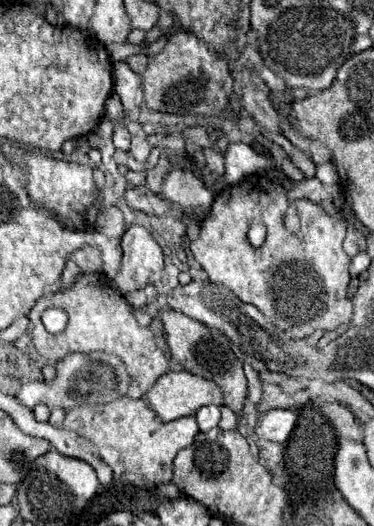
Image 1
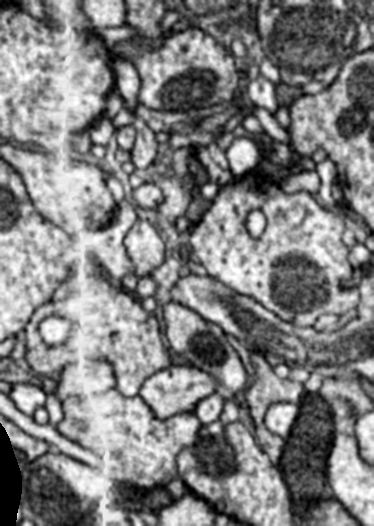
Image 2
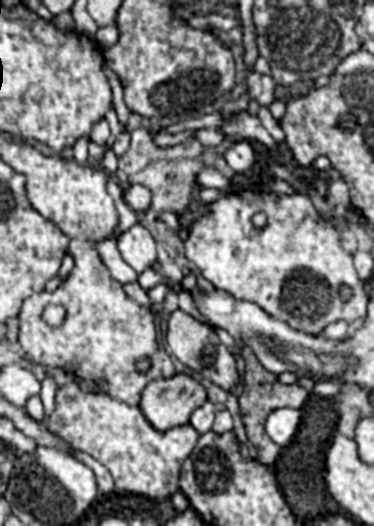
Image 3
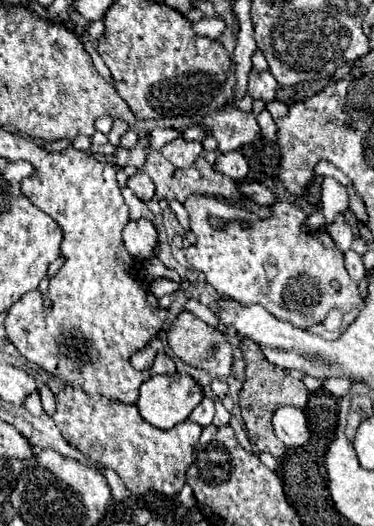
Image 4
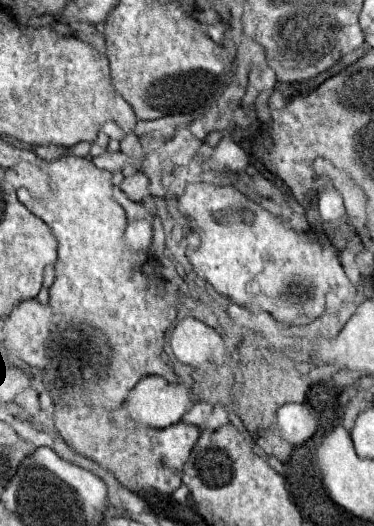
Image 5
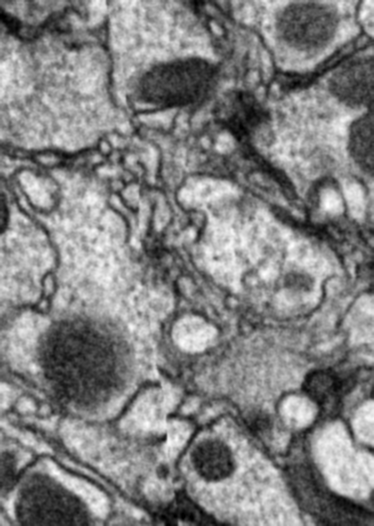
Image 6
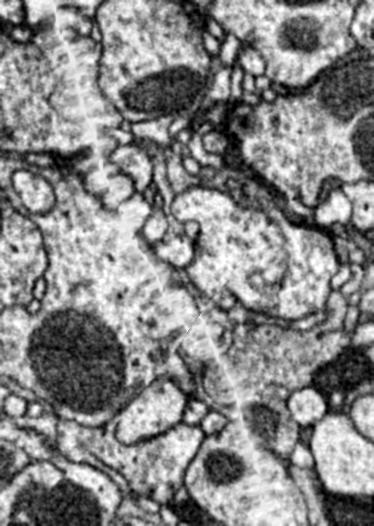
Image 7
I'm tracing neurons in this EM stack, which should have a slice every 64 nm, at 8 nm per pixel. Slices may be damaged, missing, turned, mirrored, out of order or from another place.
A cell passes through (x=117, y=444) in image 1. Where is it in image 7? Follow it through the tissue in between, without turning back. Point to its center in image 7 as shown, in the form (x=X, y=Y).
(x=156, y=469)

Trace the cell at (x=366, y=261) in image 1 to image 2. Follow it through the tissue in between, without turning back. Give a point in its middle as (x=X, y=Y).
(x=359, y=255)

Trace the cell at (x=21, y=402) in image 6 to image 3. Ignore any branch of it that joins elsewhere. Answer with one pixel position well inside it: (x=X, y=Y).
(x=35, y=409)

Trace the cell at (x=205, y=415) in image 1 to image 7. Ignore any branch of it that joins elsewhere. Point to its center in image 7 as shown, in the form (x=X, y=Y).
(x=196, y=410)

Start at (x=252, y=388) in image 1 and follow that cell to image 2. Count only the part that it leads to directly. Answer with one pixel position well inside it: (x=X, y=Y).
(x=245, y=354)

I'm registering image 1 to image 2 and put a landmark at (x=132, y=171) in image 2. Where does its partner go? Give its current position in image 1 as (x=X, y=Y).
(x=127, y=173)

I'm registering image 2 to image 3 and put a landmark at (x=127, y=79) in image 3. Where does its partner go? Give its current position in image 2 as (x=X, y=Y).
(x=129, y=76)

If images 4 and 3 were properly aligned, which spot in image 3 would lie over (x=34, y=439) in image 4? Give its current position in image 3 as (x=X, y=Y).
(x=28, y=436)

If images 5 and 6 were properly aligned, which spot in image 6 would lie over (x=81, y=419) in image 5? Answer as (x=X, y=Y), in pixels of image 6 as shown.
(x=82, y=428)

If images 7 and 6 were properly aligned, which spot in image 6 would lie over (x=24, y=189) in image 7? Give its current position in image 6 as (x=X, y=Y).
(x=29, y=187)

